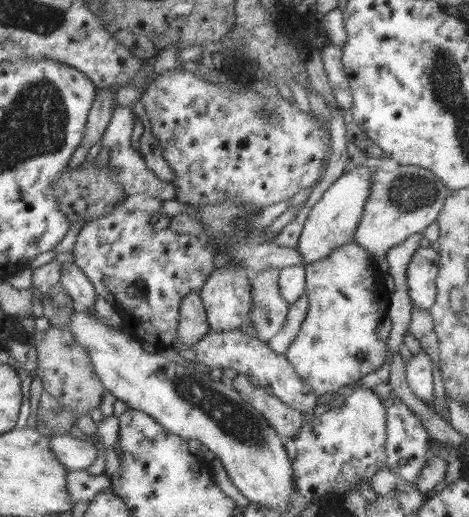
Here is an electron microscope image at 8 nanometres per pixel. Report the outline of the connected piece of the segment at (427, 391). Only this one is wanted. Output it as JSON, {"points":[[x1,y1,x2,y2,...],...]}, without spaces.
{"points":[[421,349,417,355,413,356,409,366,405,368,405,374,407,384,415,396,435,409,433,403,435,400,433,397,433,361,426,350]]}

